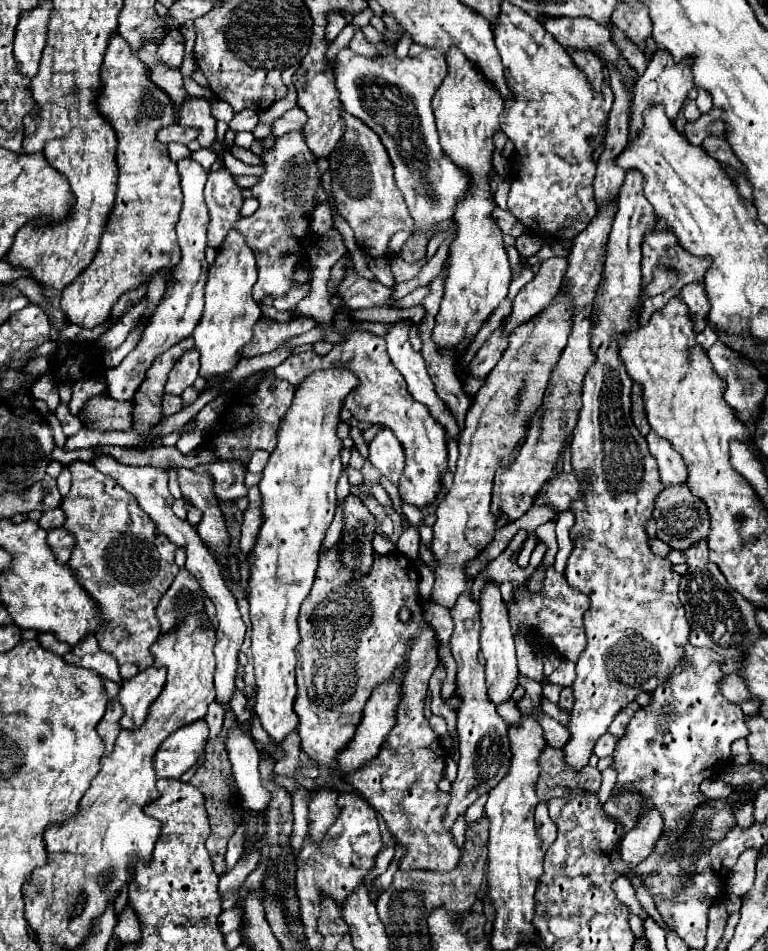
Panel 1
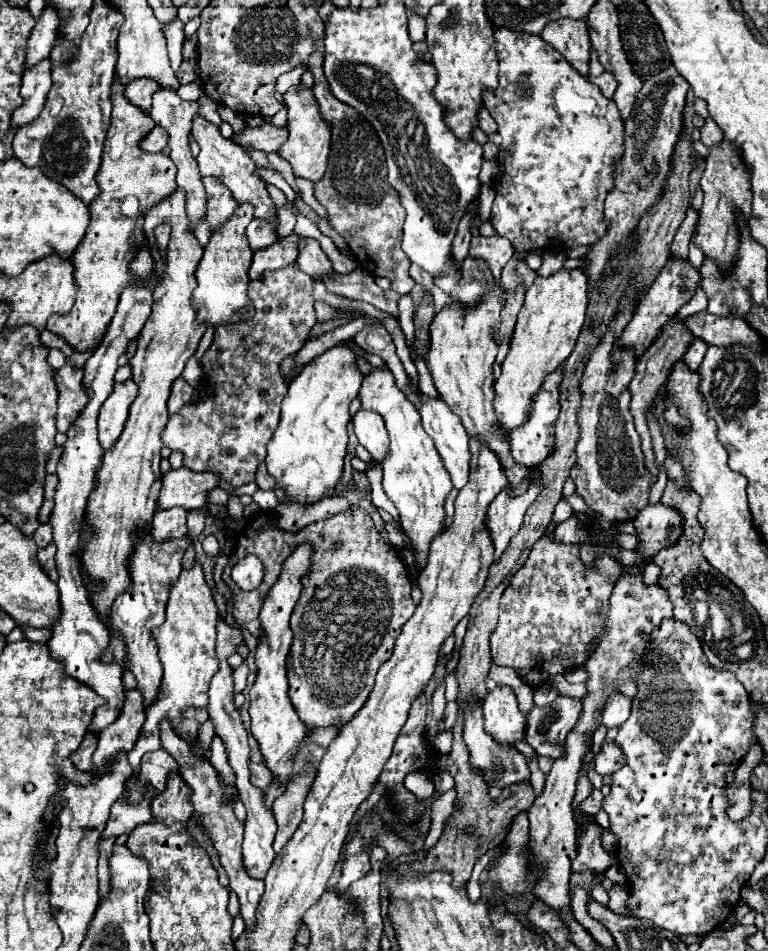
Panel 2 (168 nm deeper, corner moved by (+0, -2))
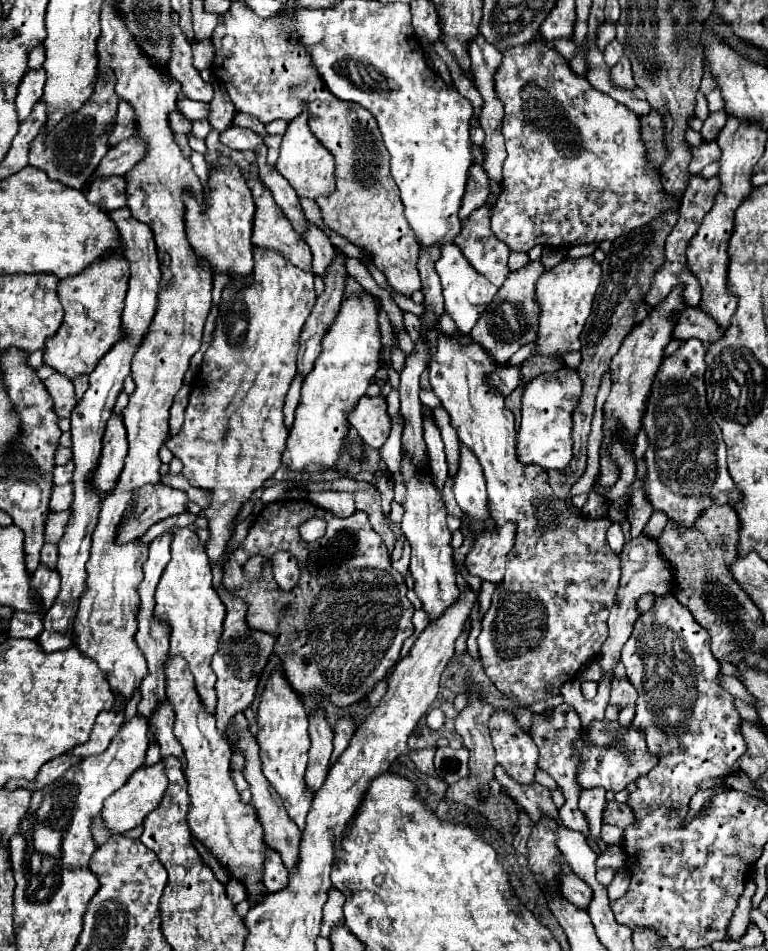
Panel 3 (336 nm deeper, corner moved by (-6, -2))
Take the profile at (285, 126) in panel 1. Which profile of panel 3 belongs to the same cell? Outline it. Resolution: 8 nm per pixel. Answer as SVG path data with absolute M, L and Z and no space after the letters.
M232 125L220 133L220 143L230 149L236 149L236 151L246 151L246 149L262 145L262 139L260 139L260 135L256 135L250 129L242 129L242 127Z

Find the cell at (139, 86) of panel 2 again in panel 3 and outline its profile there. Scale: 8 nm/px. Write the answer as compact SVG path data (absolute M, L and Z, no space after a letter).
M120 101L118 105L118 113L116 113L116 119L114 119L114 127L112 127L112 133L110 133L110 141L108 141L108 147L114 147L118 145L120 141L132 137L134 133L134 111L128 103Z

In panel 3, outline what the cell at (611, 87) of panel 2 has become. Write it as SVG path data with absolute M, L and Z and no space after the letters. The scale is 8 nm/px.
M624 55L614 67L612 67L612 81L618 87L626 87L626 89L634 89L634 79L632 79L632 65L630 59Z

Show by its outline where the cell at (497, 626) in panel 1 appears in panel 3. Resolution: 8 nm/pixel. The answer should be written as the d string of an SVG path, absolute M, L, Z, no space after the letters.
M494 711L490 717L490 735L492 743L496 749L496 763L518 783L522 785L532 785L534 783L534 773L536 773L536 761L538 761L538 749L534 747L534 741L528 733L524 733L518 725L514 715L506 711Z

